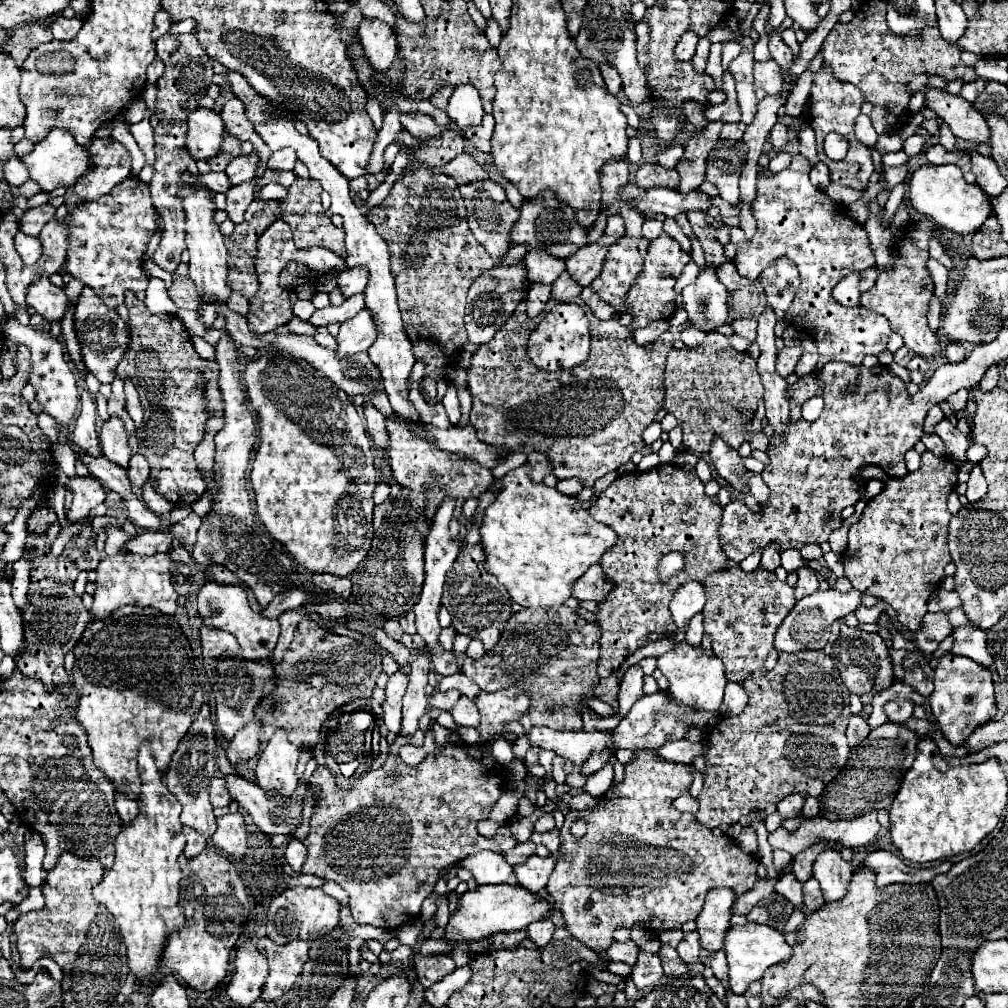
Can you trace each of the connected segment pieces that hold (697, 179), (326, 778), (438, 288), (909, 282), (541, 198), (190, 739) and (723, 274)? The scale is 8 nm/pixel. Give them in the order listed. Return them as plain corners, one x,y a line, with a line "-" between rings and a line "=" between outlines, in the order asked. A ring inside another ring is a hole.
710,122
704,130
696,132
688,146
686,146
686,152
682,156
682,160
678,162
676,170
680,174
680,186
676,188
676,192
680,196
686,196
690,194
692,190
696,190
706,178
704,178
704,166
706,166
706,158
708,158
708,152
714,148
714,144
718,142
720,138
720,130
722,130
722,124
718,122
=
514,686
504,688
498,692
480,692
476,706
480,710
480,724
478,732
482,742
478,746
458,746
454,748
448,744
448,736
444,736
444,728
440,724
434,724
434,736
436,744
444,746
442,750
428,754
418,766
410,768
398,758
398,742
392,744
388,760
382,768
372,770
364,774
360,780
356,780
356,786
344,790
336,784
334,774
318,766
318,770
310,778
310,786
318,786
322,790
322,800
314,808
312,820
310,820
310,834
304,840
308,848
308,858
304,862
302,872
304,874
316,874
320,878
330,878
338,882
348,894
350,894
350,910
358,924
372,924
382,930
396,930
398,926
418,918
422,910
422,902
434,892
434,884
438,880
438,874
442,868
448,868
456,864
456,860
462,860
468,850
494,850
506,852
516,846
516,840
504,825
498,829
494,838
484,838
476,832
478,820
486,820
490,808
500,798
504,784
506,784
506,772
500,772
500,768
488,750
488,740
494,736
504,736
506,740
516,740
504,730
504,722
518,720
520,714
524,714
530,706
528,694
-
384,776
392,776
392,784
384,784
=
406,128
396,134
396,140
400,142
400,152
408,152
408,168
388,198
380,206
374,206
368,218
388,242
390,268
396,280
404,328
414,344
416,358
426,362
426,376
422,378
424,392
436,398
434,378
456,362
462,344
468,342
462,320
466,292
494,262
468,228
466,206
456,180
446,174
430,172
426,166
412,168
412,164
418,164
412,148
420,144
=
926,218
916,222
914,232
906,230
904,238
892,250
894,270
890,270
890,272
882,270
874,288
864,292
860,298
860,306
868,308
870,312
886,316
890,320
892,330
904,338
904,346
924,358
934,358
940,352
940,340
930,330
928,320
926,320
928,302
930,302
930,296
934,294
934,282
926,268
928,238
930,238
930,232
936,232
936,230
938,228
932,222
928,222
=
552,190
540,192
532,200
524,200
522,208
520,208
520,218
514,222
514,226
510,230
510,246
522,244
528,250
540,248
558,258
568,258
574,252
578,252
582,246
586,246
586,238
588,238
588,230
576,222
574,210
570,206
566,206
564,202
556,200
=
204,704
202,710
198,712
198,718
194,720
194,724
186,732
186,736
180,740
178,750
172,754
170,766
164,772
166,788
170,788
170,792
174,792
174,796
178,796
178,800
182,804
180,822
198,830
204,836
212,836
216,830
216,818
212,814
212,804
208,800
208,786
210,786
210,780
216,776
216,770
218,770
216,734
214,734
214,724
210,718
210,708
208,708
208,704
=
724,262
716,272
728,290
730,318
760,318
758,310
762,308
762,303
767,306
767,299
764,292
758,289
758,284
740,276
734,262

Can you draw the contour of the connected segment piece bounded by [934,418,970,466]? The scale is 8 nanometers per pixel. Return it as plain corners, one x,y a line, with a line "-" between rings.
946,418
934,426
934,432
944,440
946,456
950,456
950,460
954,460
954,464
962,466
966,462
966,448
970,446
968,438
962,432
958,432
958,428
952,426

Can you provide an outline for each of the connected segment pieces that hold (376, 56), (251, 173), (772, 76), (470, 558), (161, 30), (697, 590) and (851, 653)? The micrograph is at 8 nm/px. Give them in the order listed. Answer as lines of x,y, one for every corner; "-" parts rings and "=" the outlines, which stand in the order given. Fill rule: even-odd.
364,18
362,24
358,26
358,36
362,40
362,46
370,64
374,64
378,72
388,70
394,56
398,54
396,34
392,32
392,28
386,22
=
252,152
250,156
238,156
236,160
232,160
226,168
226,174
230,176
232,184
240,184
252,180
256,176
256,168
258,168
258,154
=
774,60
754,64
754,82
756,82
756,88
766,90
766,94
770,94
770,96
784,94
782,68
=
466,544
460,550
458,560
454,562
454,568
452,568
452,576
446,580
446,592
442,594
442,604
450,612
452,626
456,628
458,634
480,638
486,650
494,648
506,620
512,614
512,608
510,608
512,600
506,588
488,584
488,574
484,572
484,552
480,544
476,546
-
456,580
462,580
462,582
456,586
=
160,10
160,12
158,12
158,16
154,18
154,24
156,24
154,28
156,28
156,32
158,32
158,38
160,38
160,36
168,34
168,30
172,28
172,24
174,24
174,22
172,22
170,14
166,14
164,10
=
698,582
682,584
670,602
670,612
674,616
678,630
684,630
690,618
698,614
702,606
704,606
704,586
=
842,624
840,638
832,644
832,660
834,660
834,666
840,672
842,682
846,684
846,688
852,694
860,696
860,700
864,704
864,714
868,716
872,712
874,694
888,688
888,686
892,686
892,682
894,682
892,664
890,664
888,648
886,648
884,640
878,634
864,634
860,630
856,630
856,634
854,634
852,628

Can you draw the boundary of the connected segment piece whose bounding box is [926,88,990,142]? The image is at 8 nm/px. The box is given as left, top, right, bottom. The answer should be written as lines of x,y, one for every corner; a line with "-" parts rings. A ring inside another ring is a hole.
928,88
926,108
936,112
936,116
940,116
950,126
956,138
988,142
990,130
984,116
962,96
950,94
942,88

